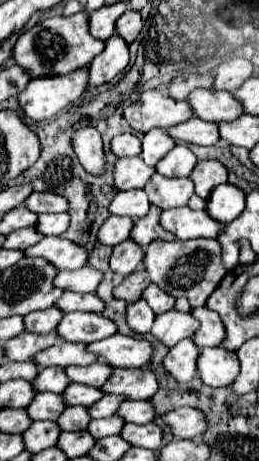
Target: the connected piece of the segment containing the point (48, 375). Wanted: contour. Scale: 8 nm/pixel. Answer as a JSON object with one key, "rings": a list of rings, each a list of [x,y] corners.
{"rings":[[[47,367],[47,369],[41,369],[37,379],[33,381],[35,389],[39,393],[43,391],[53,391],[53,393],[63,393],[67,387],[69,387],[69,379],[65,377],[65,369],[57,369],[57,367]]]}

